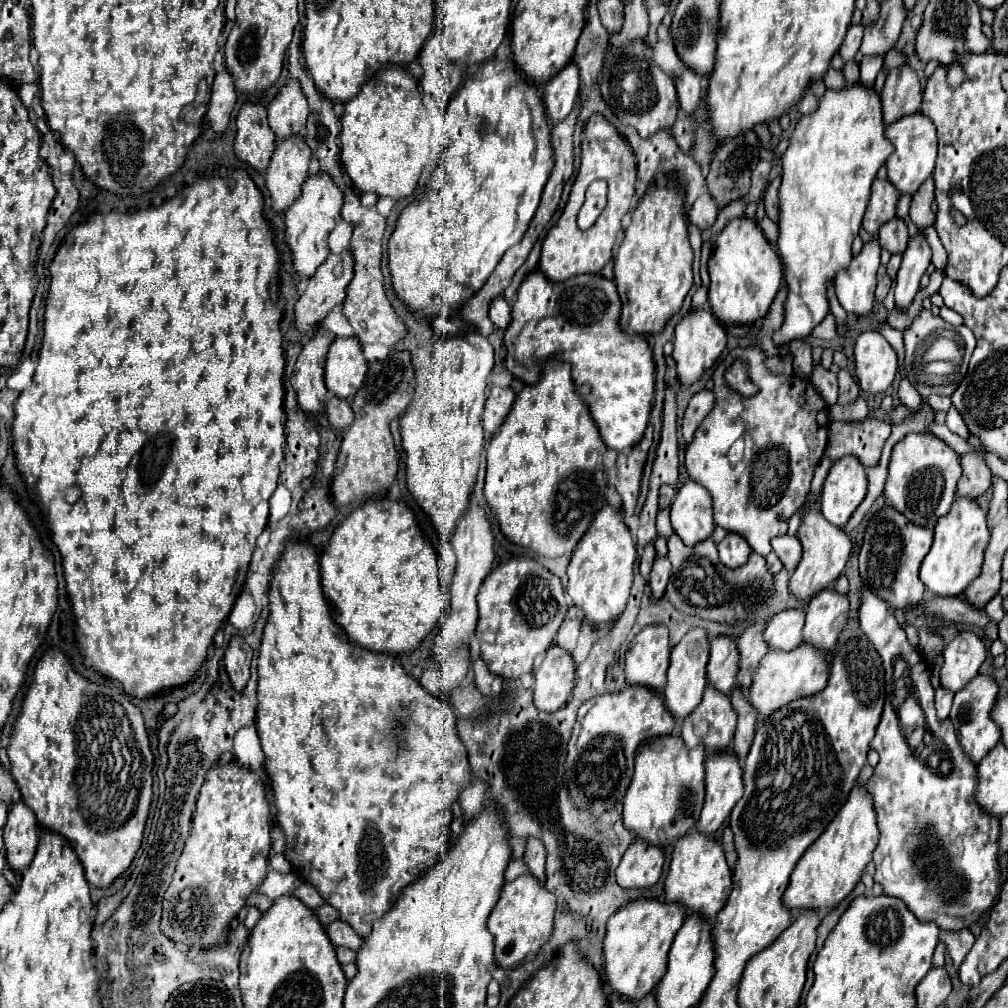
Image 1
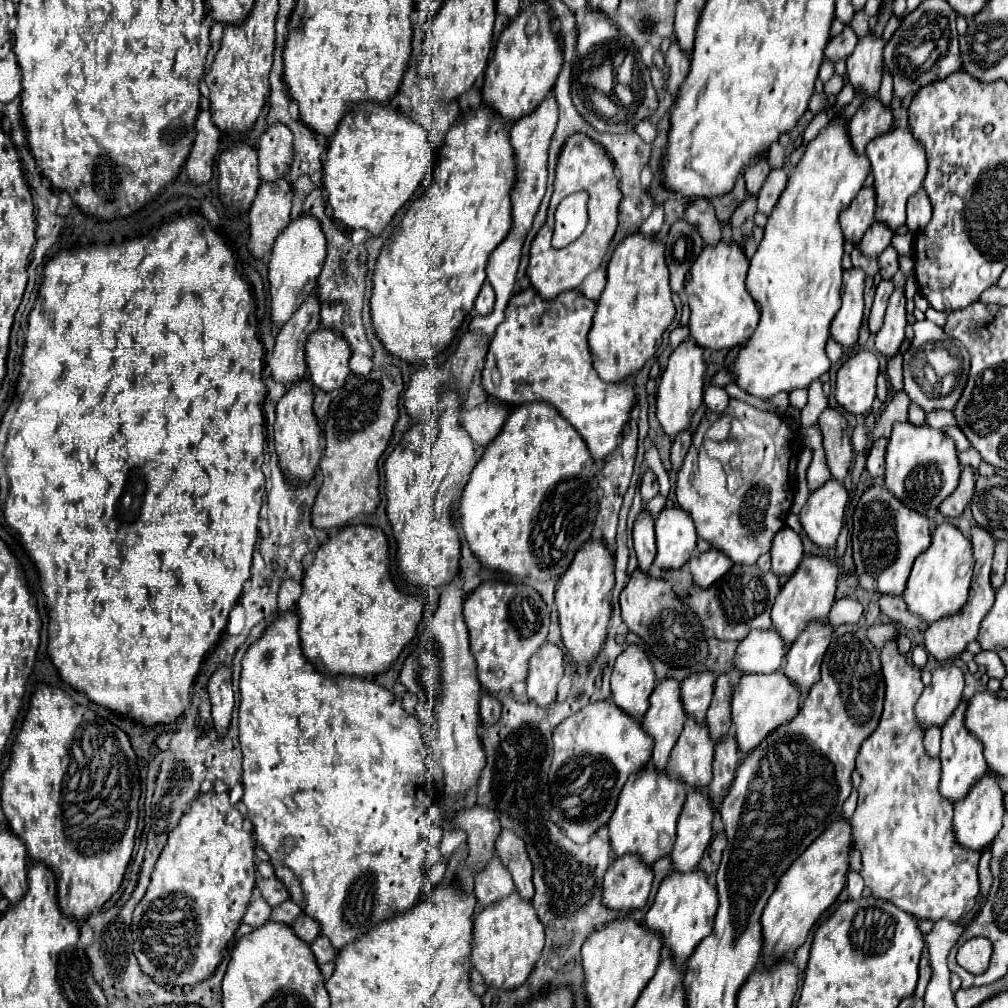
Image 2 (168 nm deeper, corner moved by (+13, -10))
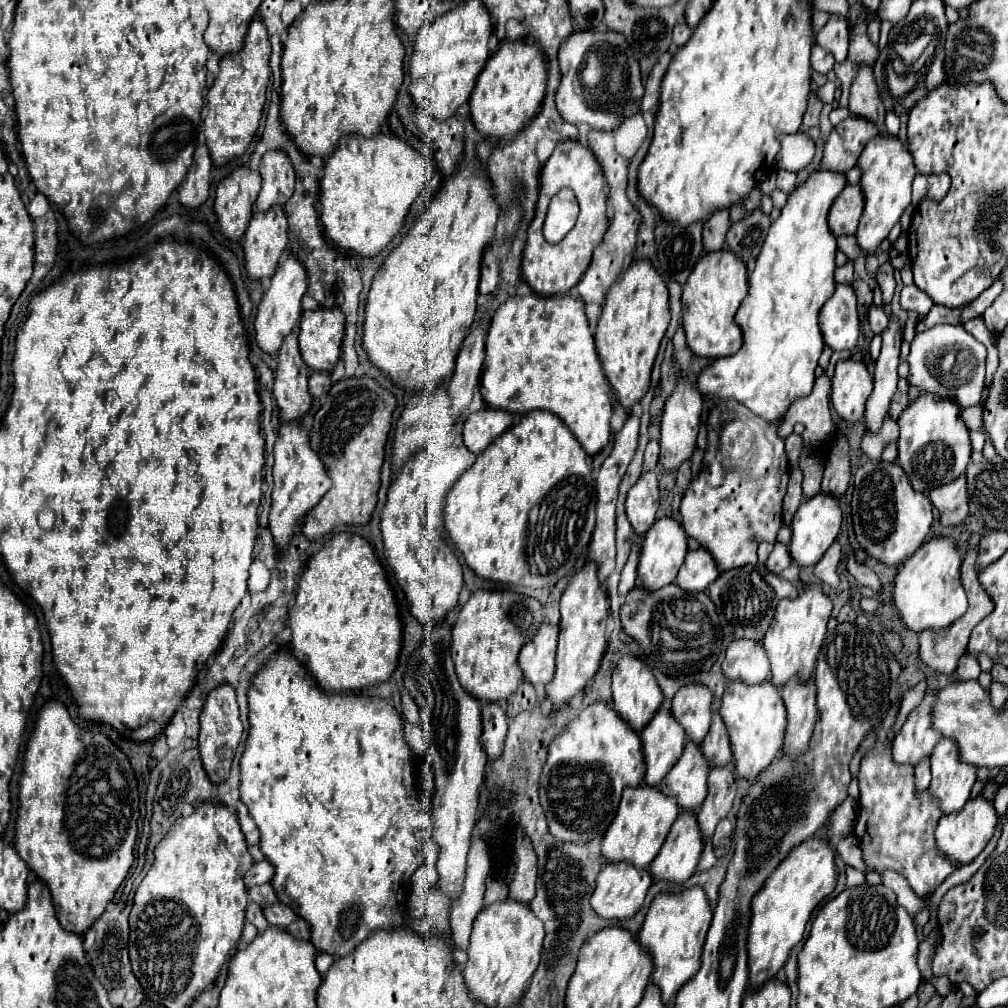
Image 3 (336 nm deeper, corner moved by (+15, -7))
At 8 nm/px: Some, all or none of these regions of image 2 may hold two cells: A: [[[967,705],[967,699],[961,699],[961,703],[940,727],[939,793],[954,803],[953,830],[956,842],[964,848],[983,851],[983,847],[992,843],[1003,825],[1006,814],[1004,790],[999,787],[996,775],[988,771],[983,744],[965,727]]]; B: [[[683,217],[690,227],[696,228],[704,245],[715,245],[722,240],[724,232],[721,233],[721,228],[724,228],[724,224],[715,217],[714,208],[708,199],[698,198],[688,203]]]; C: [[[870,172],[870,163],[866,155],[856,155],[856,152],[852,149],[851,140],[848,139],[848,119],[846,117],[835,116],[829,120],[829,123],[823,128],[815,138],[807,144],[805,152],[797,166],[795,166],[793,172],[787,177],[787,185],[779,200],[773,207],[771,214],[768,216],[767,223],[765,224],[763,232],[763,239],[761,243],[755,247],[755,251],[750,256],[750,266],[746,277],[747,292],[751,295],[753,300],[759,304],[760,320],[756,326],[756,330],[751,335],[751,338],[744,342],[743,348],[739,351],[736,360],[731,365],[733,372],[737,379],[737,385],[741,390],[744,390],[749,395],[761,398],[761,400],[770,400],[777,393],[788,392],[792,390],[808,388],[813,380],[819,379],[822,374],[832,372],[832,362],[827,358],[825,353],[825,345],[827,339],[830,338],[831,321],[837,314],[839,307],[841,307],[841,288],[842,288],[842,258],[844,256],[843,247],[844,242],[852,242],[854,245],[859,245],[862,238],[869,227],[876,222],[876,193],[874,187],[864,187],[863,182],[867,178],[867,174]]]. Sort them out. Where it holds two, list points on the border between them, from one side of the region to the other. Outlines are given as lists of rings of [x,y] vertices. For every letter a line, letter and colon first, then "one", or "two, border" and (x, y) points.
A: two, border (988, 772), (971, 788), (954, 803)
B: one
C: two, border (863, 186), (838, 216), (839, 227), (842, 236), (846, 240)

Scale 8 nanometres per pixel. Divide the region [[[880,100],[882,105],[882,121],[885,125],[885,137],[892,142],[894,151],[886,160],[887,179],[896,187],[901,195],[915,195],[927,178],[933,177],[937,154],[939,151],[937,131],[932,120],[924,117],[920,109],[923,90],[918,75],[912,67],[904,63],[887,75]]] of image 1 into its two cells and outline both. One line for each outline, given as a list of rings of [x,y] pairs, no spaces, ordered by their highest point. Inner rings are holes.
[[[904,63],[903,66],[889,72],[887,76],[879,94],[884,125],[919,112],[923,100],[919,77],[912,67]]]
[[[921,112],[897,119],[885,125],[885,137],[892,142],[894,151],[886,160],[887,179],[896,187],[901,195],[915,195],[927,178],[933,177],[937,154],[939,151],[937,131],[932,120],[924,117]]]

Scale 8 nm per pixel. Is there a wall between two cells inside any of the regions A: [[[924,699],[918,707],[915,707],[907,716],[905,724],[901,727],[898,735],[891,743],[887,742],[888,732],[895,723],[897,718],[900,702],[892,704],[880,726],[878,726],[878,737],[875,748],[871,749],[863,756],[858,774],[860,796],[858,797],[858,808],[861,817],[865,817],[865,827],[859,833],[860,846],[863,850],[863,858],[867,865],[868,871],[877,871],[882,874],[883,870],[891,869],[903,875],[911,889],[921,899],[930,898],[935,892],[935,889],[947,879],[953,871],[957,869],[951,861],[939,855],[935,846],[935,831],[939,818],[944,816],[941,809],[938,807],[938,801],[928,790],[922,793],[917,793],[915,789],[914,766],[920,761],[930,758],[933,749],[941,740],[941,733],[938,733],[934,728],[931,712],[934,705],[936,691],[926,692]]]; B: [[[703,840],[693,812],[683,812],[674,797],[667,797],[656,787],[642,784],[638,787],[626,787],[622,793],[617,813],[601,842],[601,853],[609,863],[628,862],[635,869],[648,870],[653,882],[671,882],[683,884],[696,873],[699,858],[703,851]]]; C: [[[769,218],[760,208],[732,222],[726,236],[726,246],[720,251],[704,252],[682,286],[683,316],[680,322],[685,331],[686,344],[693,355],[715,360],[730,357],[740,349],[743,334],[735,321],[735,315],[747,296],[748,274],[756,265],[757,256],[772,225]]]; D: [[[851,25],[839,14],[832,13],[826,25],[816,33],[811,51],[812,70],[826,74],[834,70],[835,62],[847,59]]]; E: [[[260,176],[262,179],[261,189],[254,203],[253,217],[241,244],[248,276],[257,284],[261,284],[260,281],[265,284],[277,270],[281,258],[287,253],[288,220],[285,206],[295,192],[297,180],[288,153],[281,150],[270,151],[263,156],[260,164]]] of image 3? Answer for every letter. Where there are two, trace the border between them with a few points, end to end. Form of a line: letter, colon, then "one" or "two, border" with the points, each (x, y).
A: two, border (891, 743), (890, 754), (892, 759), (898, 764), (910, 764), (913, 766)
B: two, border (680, 810), (658, 852), (650, 861), (648, 869)
C: two, border (725, 247), (736, 256), (749, 272)
D: two, border (814, 42), (825, 48), (835, 61)
E: two, border (284, 208), (278, 205), (273, 206), (268, 211), (254, 210)

